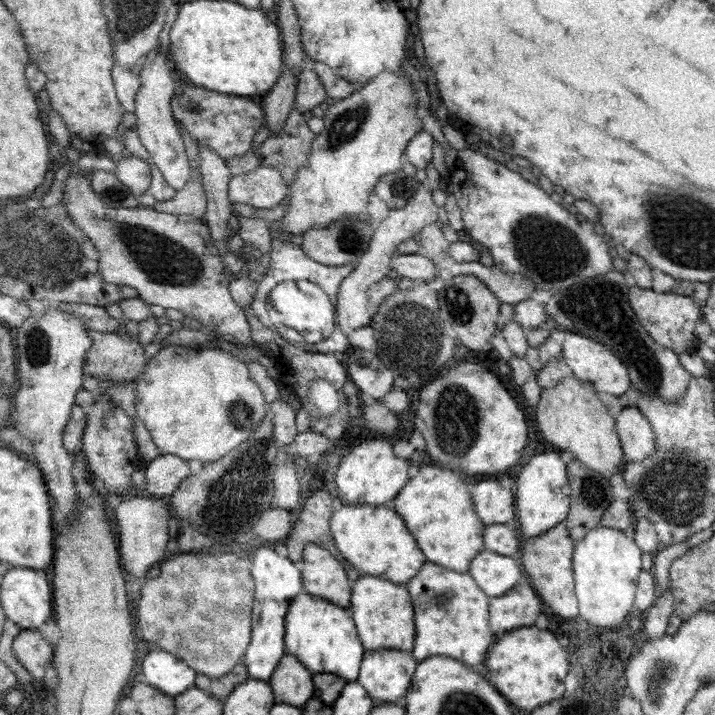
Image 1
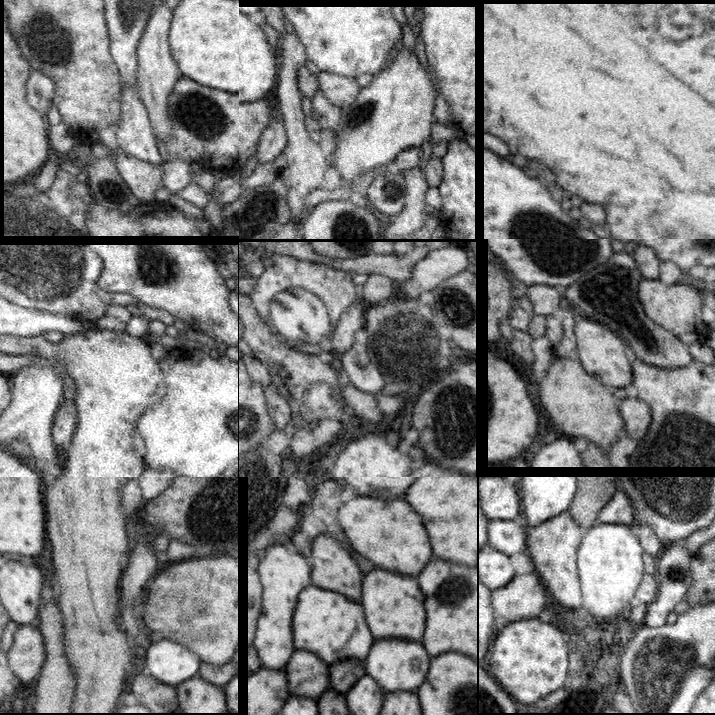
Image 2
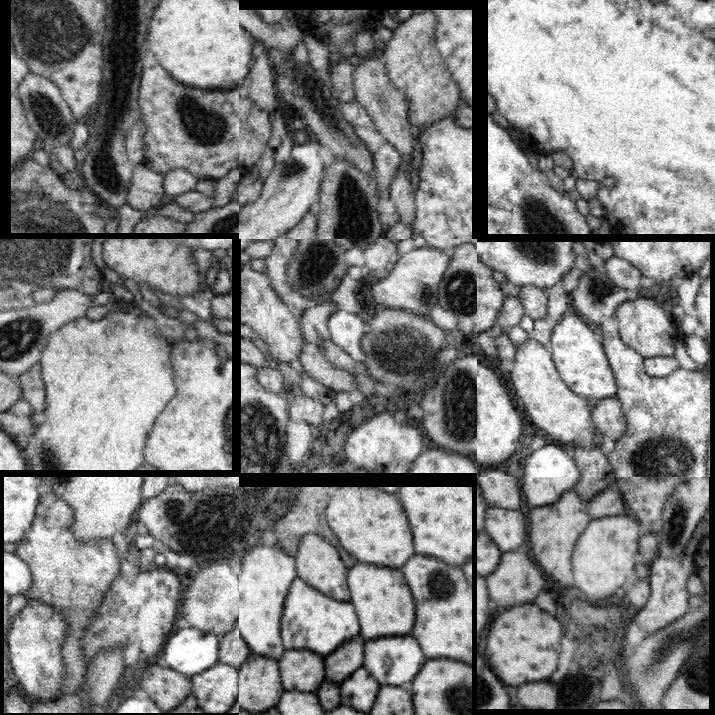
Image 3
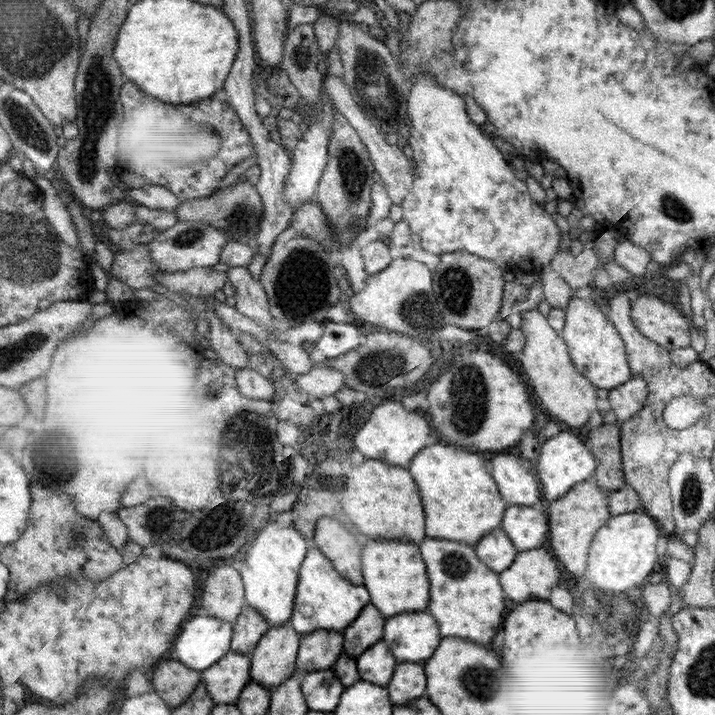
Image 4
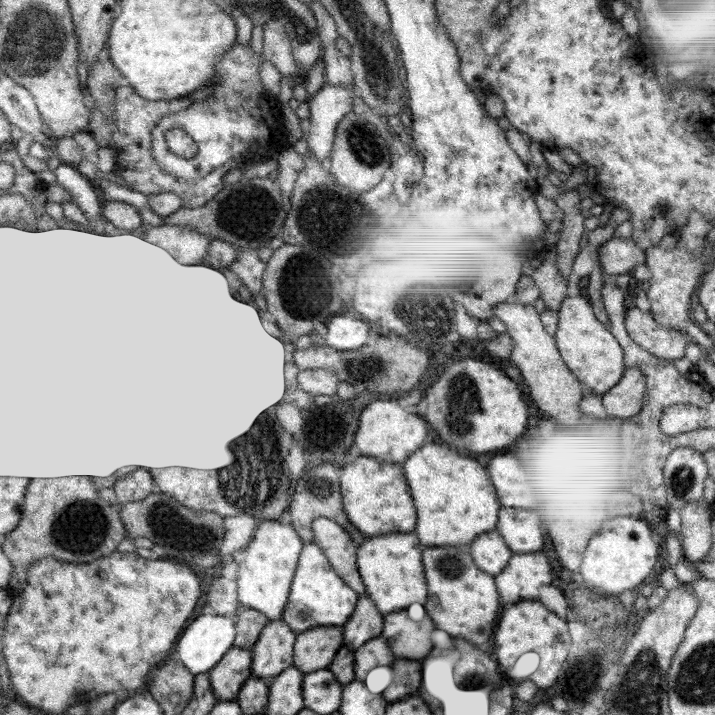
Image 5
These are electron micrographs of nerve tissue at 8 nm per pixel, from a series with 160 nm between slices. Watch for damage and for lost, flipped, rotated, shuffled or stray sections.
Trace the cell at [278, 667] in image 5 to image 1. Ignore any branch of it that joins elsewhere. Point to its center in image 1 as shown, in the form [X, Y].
[251, 704]

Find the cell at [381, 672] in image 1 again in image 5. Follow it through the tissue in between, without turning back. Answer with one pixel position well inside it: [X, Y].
[411, 633]

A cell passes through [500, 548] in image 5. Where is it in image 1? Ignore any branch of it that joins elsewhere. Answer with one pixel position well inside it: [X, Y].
[496, 575]

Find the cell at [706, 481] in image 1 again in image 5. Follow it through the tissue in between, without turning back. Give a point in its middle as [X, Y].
[644, 449]

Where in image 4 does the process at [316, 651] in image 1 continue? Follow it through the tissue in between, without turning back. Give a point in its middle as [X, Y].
[325, 600]

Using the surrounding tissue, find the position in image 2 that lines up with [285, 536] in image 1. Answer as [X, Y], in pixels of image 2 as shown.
[295, 536]

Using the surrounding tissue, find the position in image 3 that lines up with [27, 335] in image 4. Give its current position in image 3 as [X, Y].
[27, 321]

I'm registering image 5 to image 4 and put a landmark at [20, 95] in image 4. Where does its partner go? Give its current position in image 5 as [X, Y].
[27, 89]

